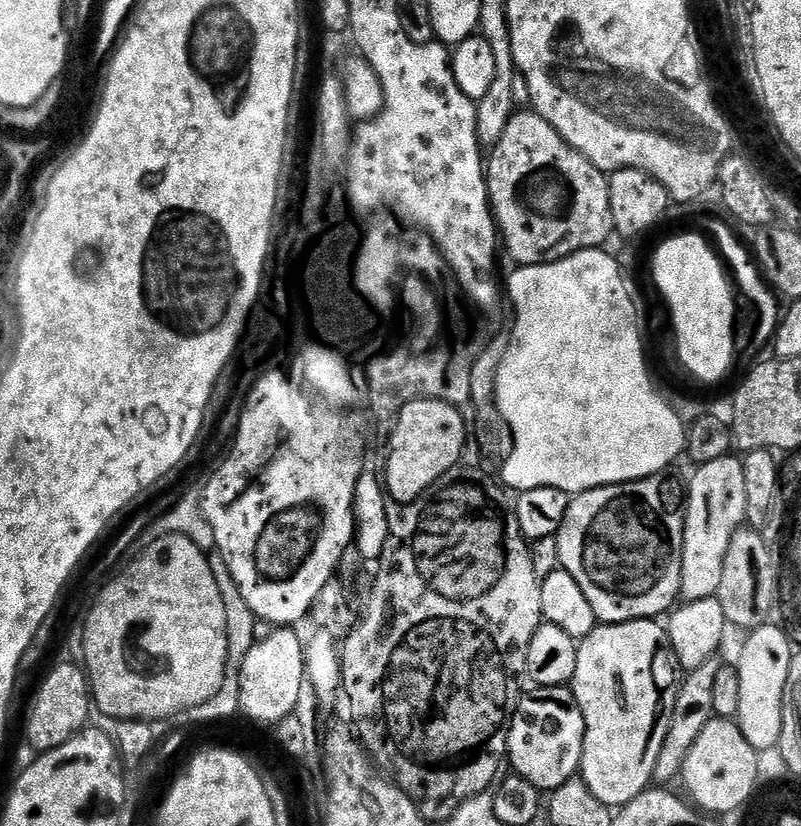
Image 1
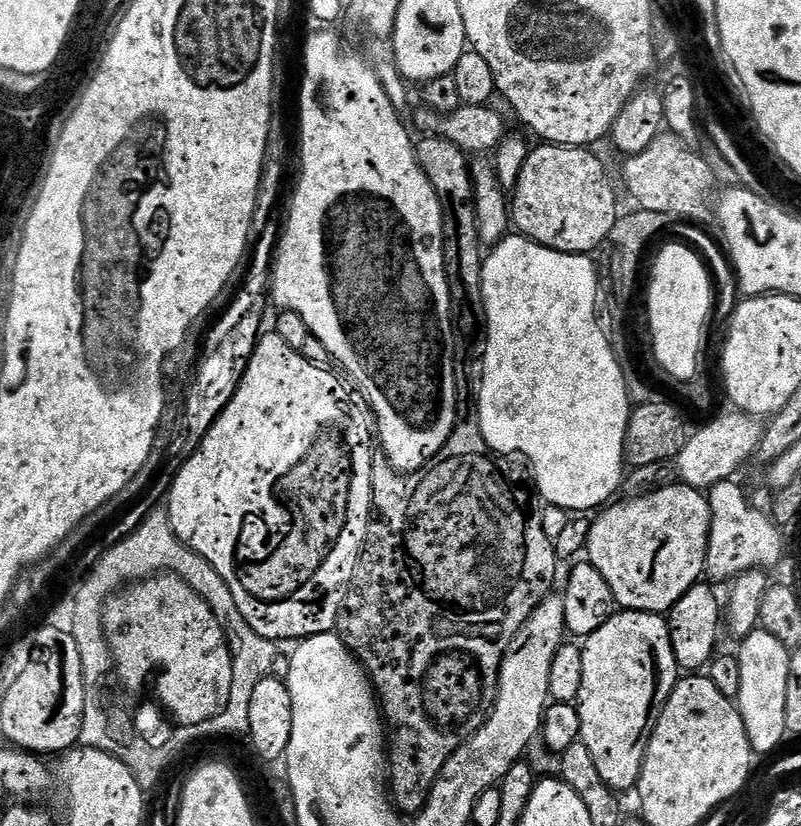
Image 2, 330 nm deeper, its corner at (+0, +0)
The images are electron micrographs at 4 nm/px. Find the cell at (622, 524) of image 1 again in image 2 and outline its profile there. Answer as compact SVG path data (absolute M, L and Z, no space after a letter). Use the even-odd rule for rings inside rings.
M675 482L620 502L609 503L599 513L601 516L591 521L587 563L593 564L598 574L606 578L621 609L667 614L678 598L705 575L712 521L707 495L699 488Z

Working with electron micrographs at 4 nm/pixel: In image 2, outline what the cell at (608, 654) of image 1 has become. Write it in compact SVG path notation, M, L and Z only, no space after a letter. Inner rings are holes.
M620 610L582 644L580 739L590 750L602 782L618 794L635 789L646 746L678 679L668 621L654 612Z

